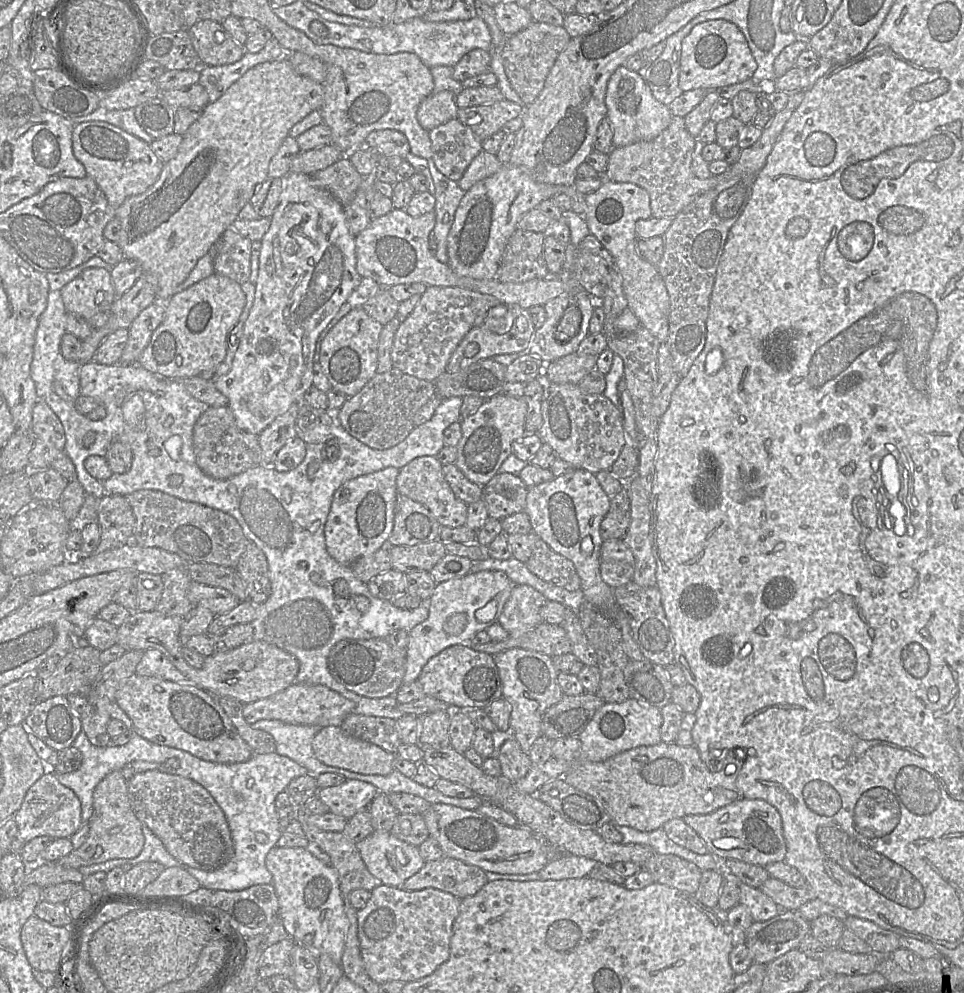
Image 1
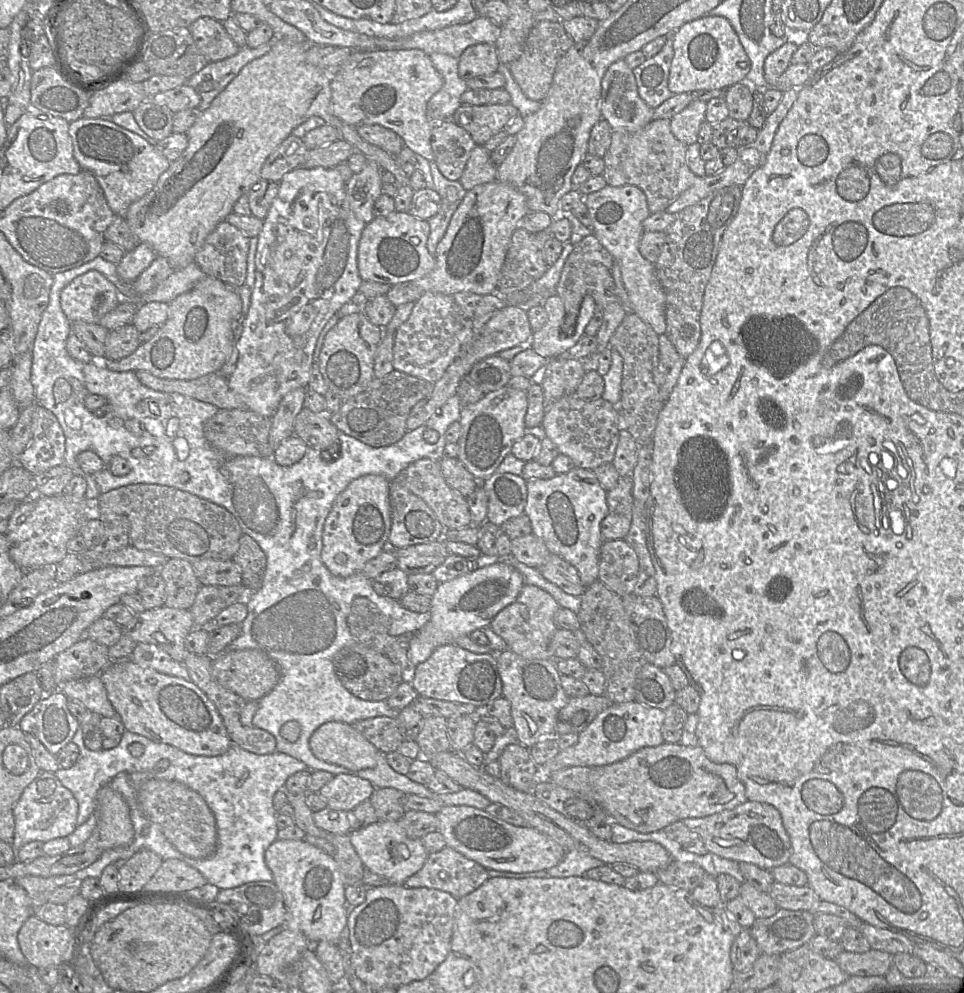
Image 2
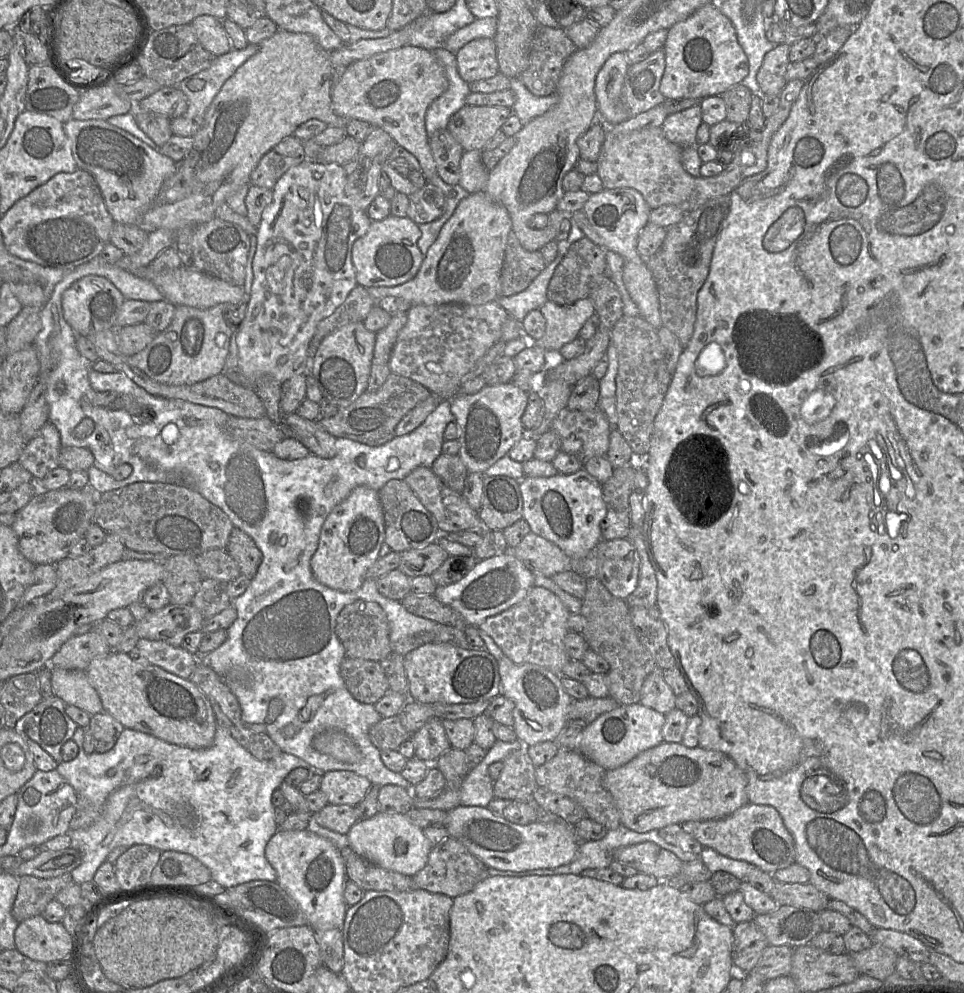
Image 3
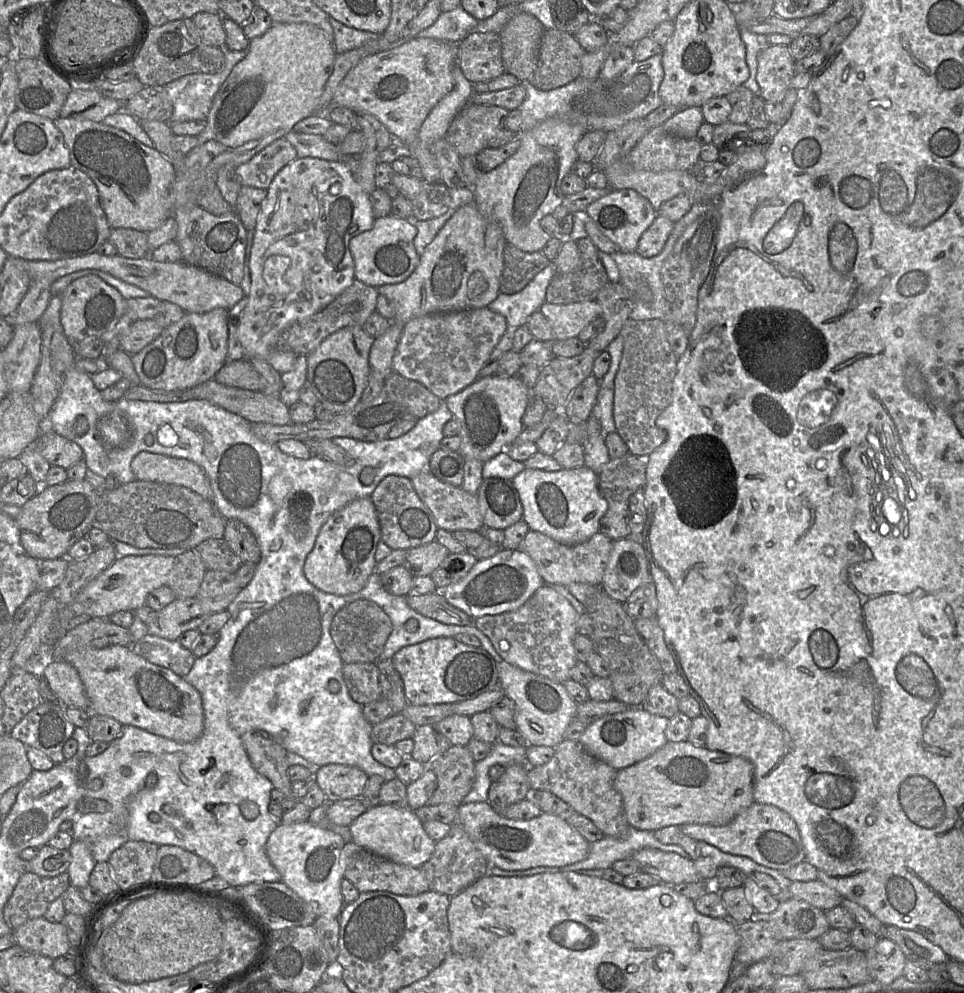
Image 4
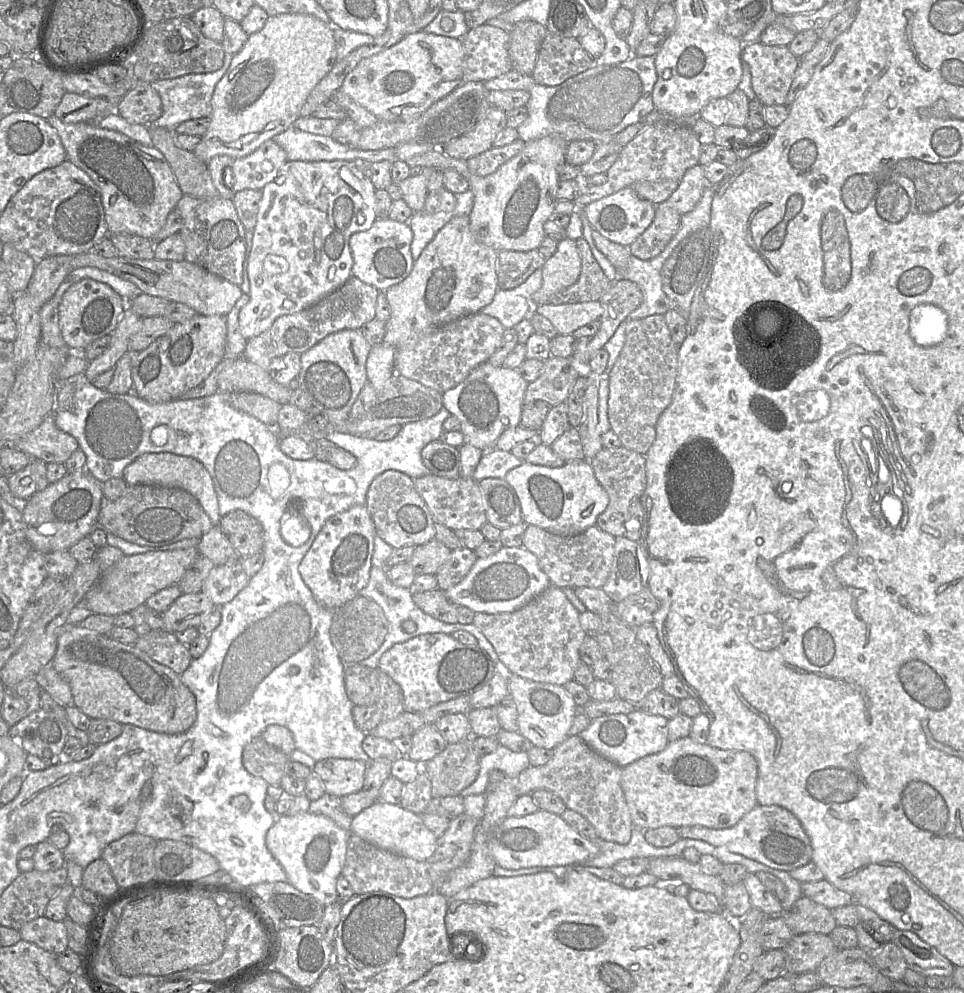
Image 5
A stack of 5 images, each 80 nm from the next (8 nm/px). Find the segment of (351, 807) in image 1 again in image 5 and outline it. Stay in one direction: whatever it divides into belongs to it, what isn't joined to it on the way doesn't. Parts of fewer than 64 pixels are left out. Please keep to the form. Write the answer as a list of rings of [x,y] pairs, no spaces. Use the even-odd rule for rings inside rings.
[[[326,758],[315,763],[313,773],[321,780],[325,793],[344,797],[363,789],[367,769],[361,760]]]

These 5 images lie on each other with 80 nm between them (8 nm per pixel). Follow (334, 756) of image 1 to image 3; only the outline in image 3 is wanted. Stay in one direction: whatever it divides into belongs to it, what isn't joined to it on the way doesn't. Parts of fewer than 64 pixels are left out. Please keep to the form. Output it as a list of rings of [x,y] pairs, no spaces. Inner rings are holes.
[[[326,729],[316,734],[312,740],[315,750],[341,762],[356,763],[363,755],[355,742],[339,729]]]

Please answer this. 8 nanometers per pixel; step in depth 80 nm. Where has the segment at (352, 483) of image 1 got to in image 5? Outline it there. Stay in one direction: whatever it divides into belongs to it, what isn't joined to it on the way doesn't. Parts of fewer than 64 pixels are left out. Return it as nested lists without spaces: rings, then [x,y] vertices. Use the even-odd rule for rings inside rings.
[[[365,504],[330,517],[301,560],[298,571],[315,600],[337,609],[359,595],[369,581],[374,550],[375,526]]]

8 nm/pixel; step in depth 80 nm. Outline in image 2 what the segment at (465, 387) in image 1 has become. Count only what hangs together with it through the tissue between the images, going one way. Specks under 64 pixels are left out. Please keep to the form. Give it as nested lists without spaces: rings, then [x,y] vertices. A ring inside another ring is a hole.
[[[496,354],[477,362],[464,378],[487,394],[505,387],[511,377],[509,361]]]

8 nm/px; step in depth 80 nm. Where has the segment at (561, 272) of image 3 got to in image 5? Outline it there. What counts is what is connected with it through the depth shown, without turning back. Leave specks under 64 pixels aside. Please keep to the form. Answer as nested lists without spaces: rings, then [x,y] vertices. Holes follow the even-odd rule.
[[[584,237],[576,241],[581,256],[581,272],[577,281],[548,301],[552,305],[598,301],[610,286],[610,280],[595,259]]]

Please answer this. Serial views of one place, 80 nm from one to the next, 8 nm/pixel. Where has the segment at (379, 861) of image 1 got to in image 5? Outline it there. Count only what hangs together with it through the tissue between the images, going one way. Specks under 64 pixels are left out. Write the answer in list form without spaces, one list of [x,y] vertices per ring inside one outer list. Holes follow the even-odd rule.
[[[381,800],[352,818],[351,832],[381,849],[417,861],[426,861],[437,848],[438,838],[424,825],[421,815]]]

